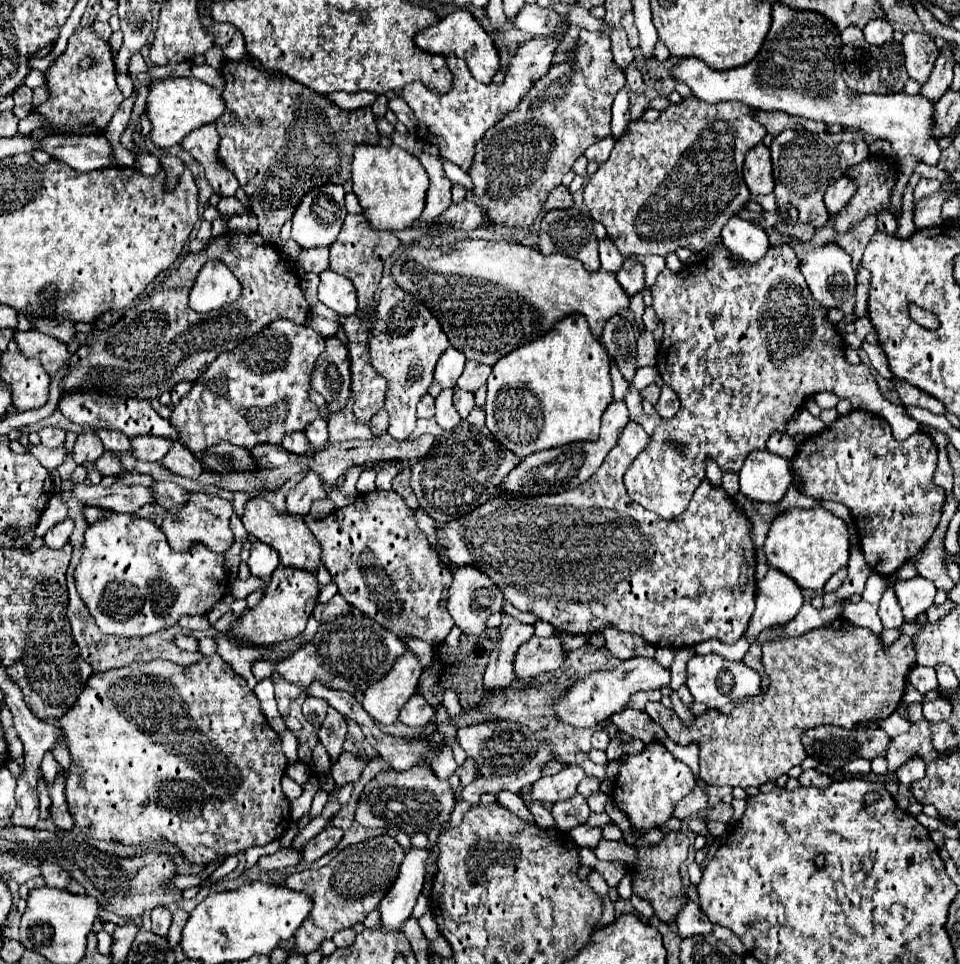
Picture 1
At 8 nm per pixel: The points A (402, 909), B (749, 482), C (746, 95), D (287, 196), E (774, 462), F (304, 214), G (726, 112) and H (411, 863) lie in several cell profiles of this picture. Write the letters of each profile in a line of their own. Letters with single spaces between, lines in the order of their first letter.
A H
B E
C
D
F
G

